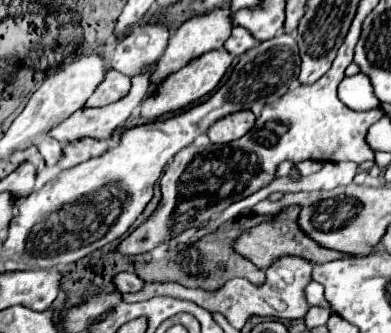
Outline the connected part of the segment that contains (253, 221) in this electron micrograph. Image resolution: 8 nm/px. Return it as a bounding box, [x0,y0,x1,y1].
[133,215,269,291]

